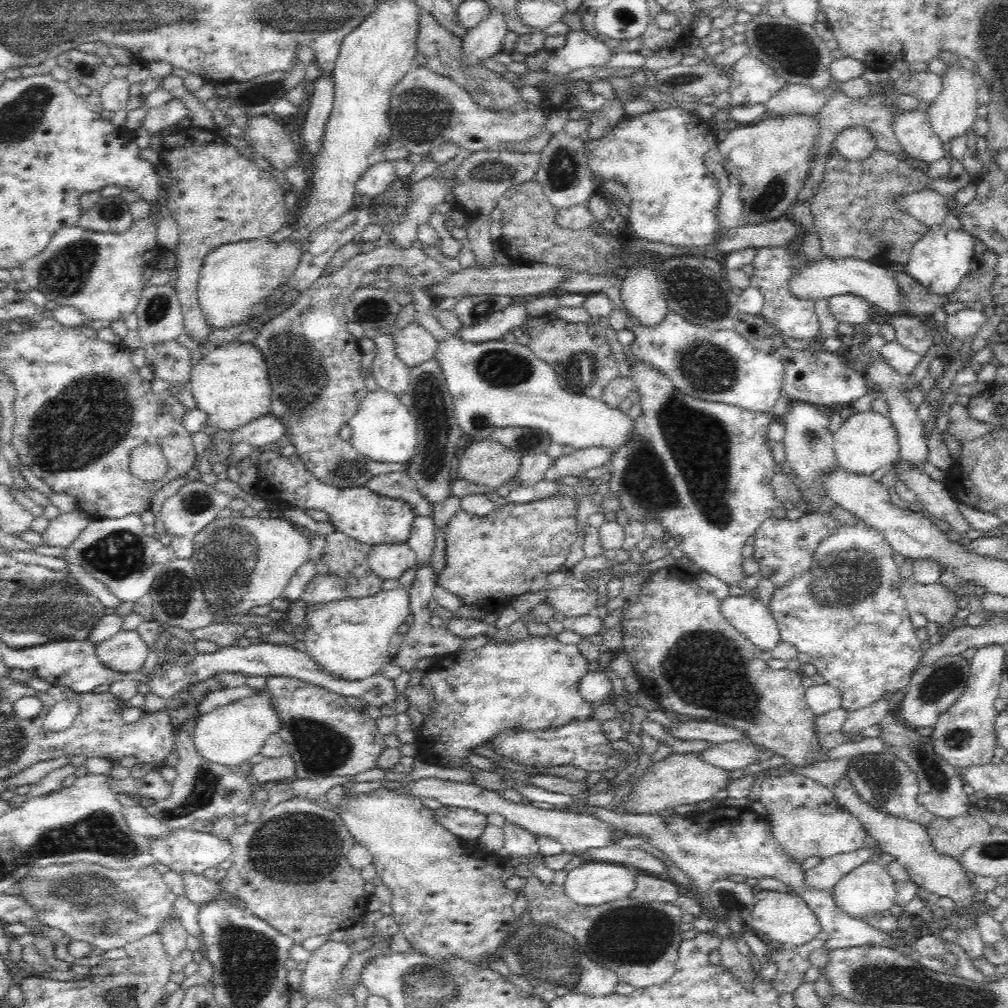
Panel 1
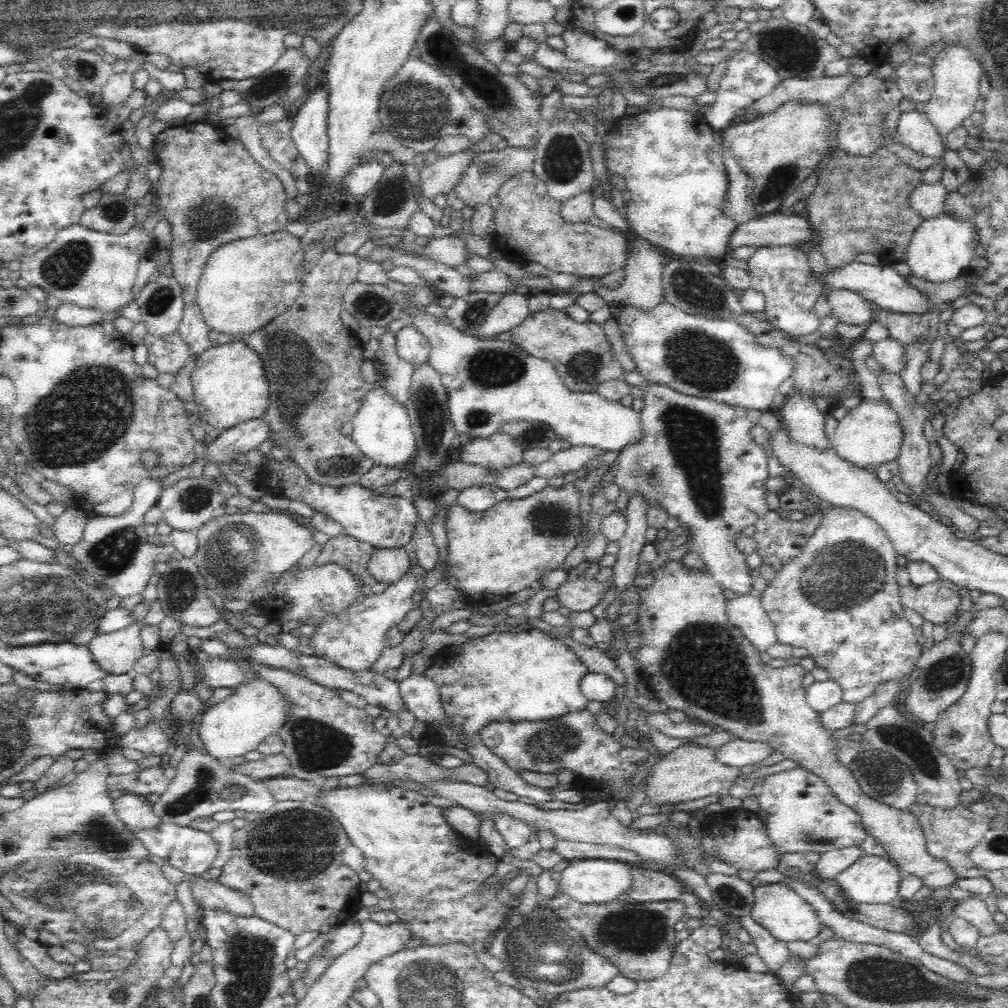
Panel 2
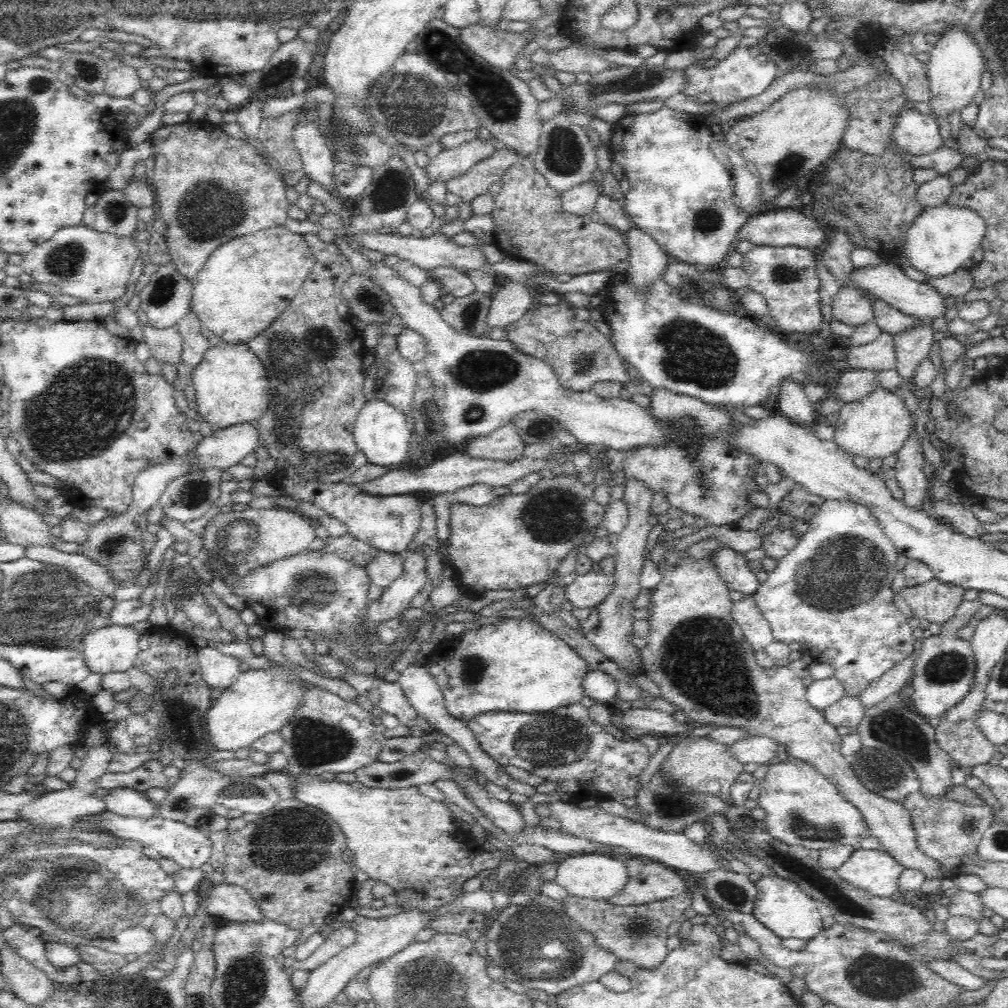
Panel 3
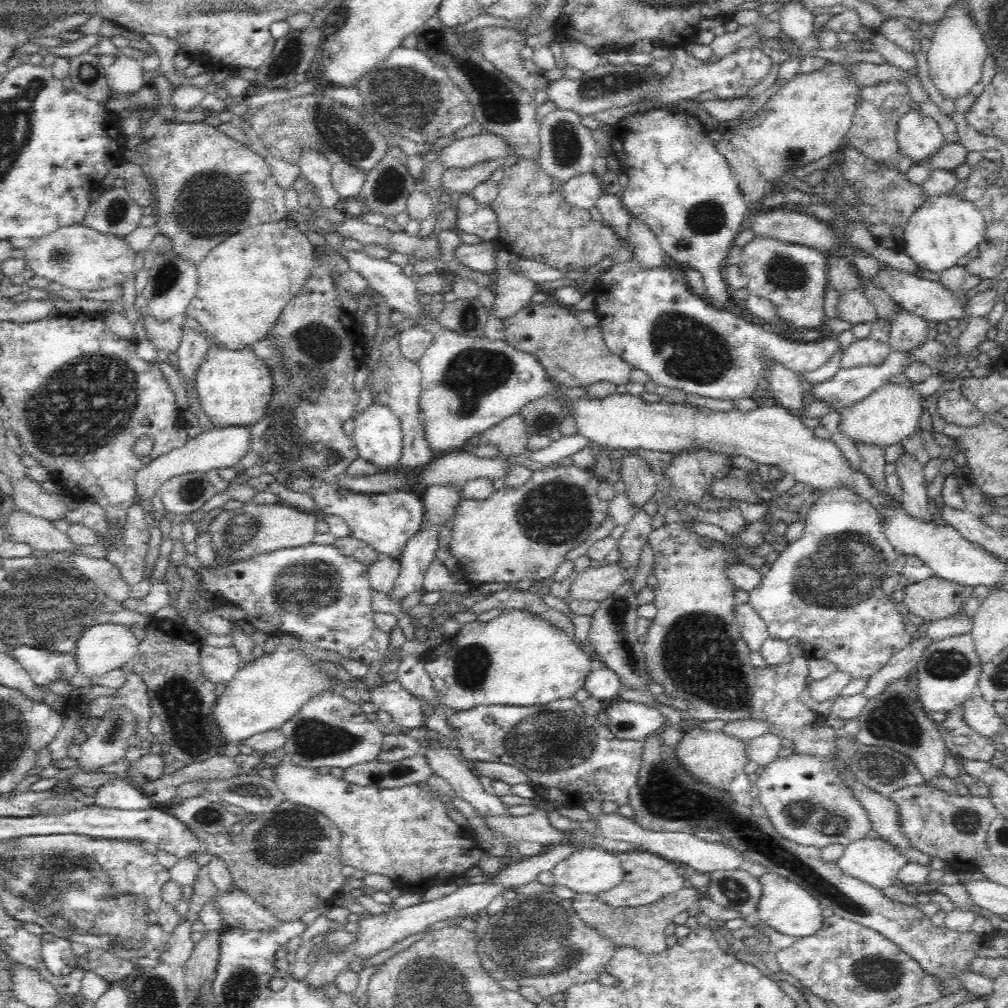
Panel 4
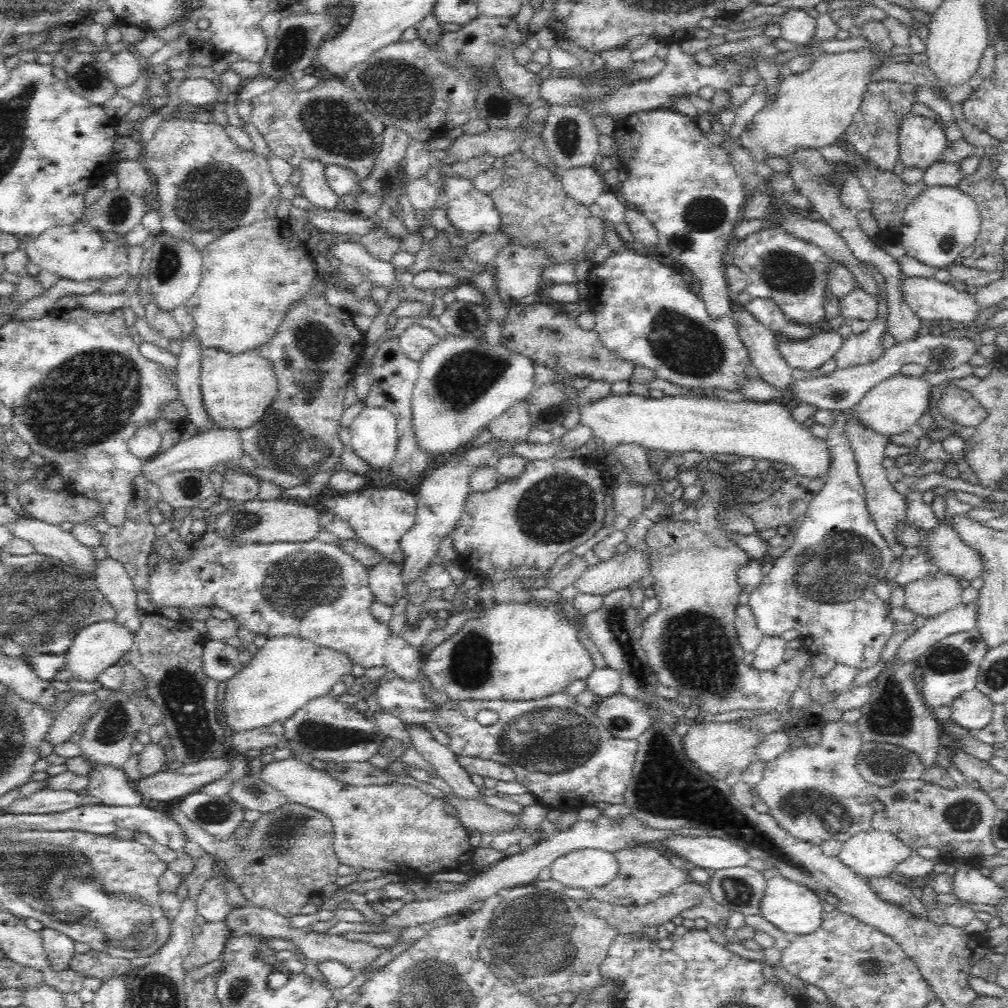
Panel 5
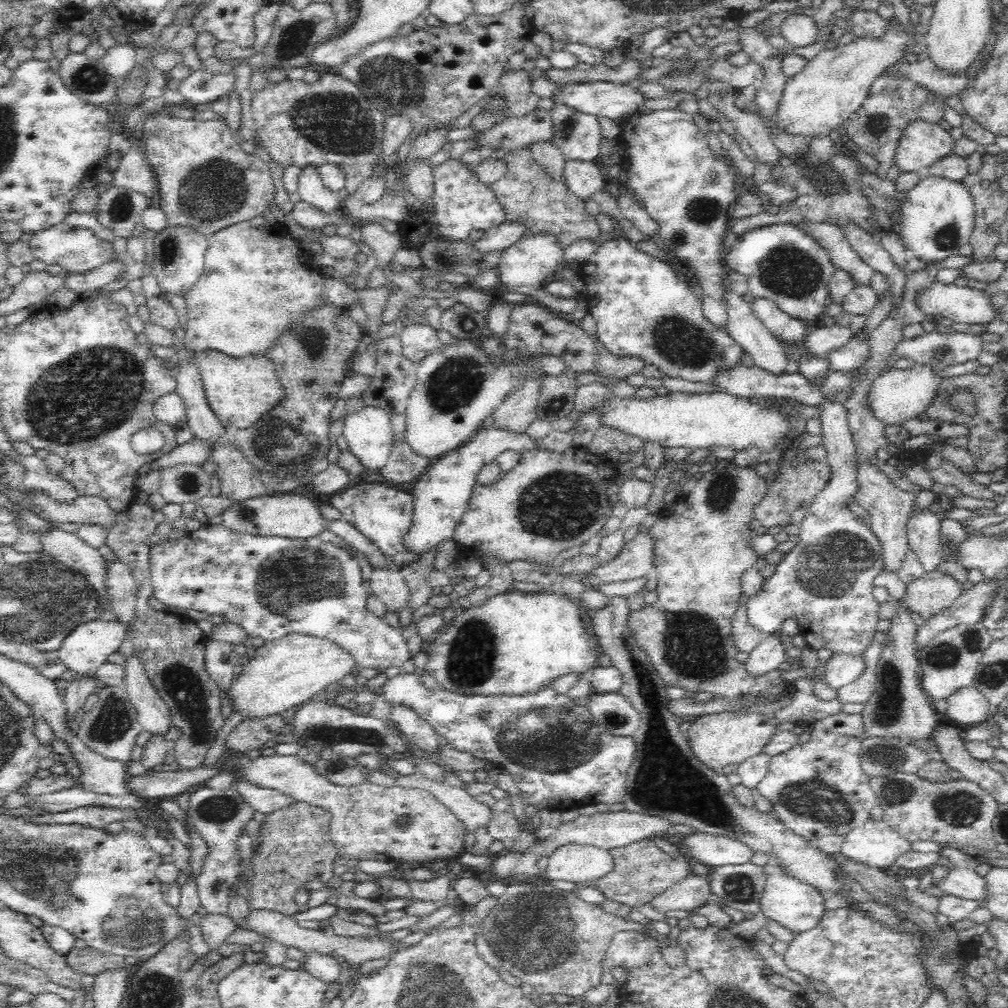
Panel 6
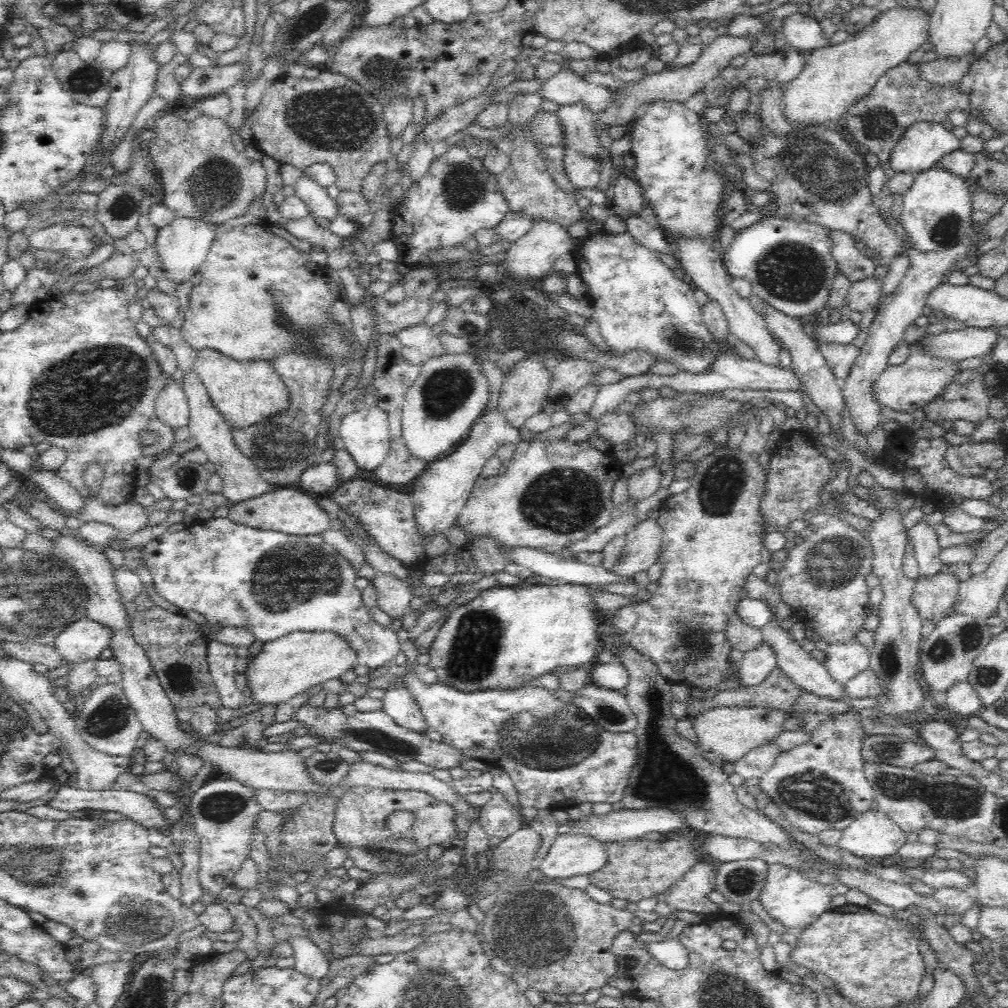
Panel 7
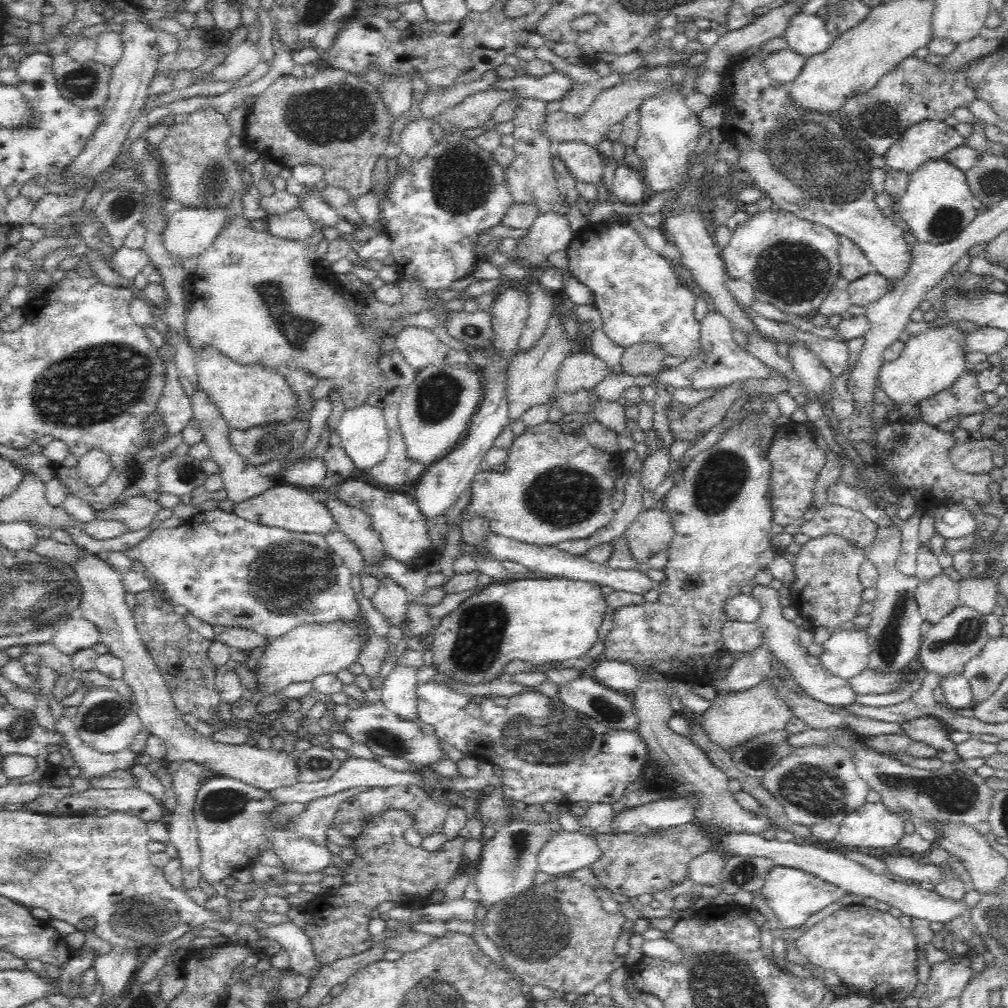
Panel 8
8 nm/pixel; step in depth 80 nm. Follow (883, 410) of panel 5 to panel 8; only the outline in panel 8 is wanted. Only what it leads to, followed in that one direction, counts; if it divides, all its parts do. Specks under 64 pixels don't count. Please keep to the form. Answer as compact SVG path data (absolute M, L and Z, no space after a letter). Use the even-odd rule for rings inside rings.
M952 320L910 338L904 343L904 348L897 357L881 366L877 384L898 407L907 409L918 406L922 400L951 386L958 376L969 368L966 363L969 353L966 351L968 334L960 328L958 320Z

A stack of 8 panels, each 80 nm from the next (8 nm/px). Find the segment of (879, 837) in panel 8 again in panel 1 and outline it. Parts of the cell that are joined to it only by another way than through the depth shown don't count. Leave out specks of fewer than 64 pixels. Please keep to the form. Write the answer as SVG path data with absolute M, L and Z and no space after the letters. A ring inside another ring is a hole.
M864 861L859 864L858 868L848 872L836 884L832 892L833 896L836 897L836 903L851 917L866 922L868 915L875 915L886 909L896 909L897 883L894 882L894 878L892 878L892 874L888 872L888 869L889 867L878 864L878 862Z

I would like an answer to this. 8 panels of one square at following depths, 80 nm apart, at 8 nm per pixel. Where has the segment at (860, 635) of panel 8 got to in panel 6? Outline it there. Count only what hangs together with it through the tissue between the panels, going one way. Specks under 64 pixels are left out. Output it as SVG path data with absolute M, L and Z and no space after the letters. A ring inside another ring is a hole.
M832 651L830 660L825 664L824 682L838 690L851 682L865 669L864 657L844 651Z

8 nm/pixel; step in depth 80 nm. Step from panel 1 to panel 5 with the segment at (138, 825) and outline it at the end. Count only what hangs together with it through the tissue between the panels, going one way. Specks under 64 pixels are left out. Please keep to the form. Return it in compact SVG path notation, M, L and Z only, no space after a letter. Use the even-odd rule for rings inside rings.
M86 760L86 762L90 763L87 784L88 793L97 798L101 798L104 806L142 806L144 799L133 789L132 782L121 767L113 766L112 764L91 762L91 760Z

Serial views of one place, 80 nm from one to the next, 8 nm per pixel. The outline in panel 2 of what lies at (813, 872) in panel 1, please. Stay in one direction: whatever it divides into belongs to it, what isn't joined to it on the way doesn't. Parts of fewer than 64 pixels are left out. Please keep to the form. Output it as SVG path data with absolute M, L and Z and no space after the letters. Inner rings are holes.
M847 846L823 852L816 863L816 873L823 880L836 880L864 851L857 846Z

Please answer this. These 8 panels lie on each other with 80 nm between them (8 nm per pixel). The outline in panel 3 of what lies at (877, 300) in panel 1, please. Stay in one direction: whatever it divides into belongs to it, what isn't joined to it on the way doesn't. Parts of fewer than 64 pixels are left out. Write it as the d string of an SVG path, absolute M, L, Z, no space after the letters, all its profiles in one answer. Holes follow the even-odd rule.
M881 263L877 266L866 266L866 268L855 268L853 273L853 287L867 294L869 297L880 298L888 302L893 308L900 310L903 314L916 319L928 321L942 318L948 312L946 299L935 286L925 282L916 282L910 276L906 276L900 268L890 263Z

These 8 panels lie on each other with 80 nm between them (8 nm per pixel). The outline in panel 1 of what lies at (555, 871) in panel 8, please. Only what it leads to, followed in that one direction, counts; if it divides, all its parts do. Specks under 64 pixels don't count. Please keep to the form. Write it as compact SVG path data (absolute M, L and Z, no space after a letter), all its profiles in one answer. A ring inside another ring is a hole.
M586 861L566 874L564 891L581 907L628 899L636 888L636 871L623 864Z

